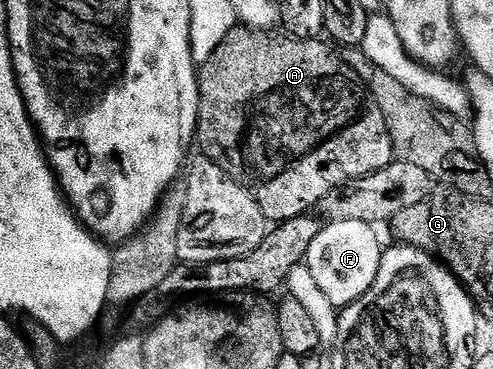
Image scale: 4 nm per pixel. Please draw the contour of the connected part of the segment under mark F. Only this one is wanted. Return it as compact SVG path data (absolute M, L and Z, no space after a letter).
M335 220L326 223L319 238L311 242L304 263L309 265L319 290L323 290L323 294L327 294L327 298L331 298L331 302L339 310L354 304L363 294L367 294L379 274L383 243L377 237L377 232L378 229L372 224Z

